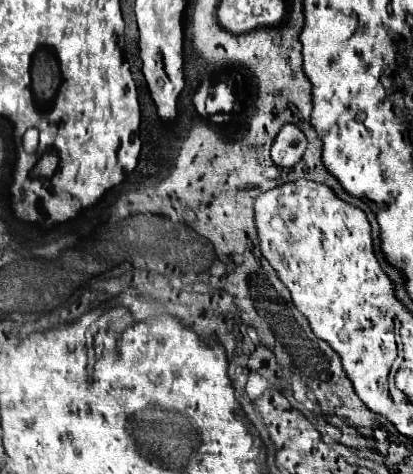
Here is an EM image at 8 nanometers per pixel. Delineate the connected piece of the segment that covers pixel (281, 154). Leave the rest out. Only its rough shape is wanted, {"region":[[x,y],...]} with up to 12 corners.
{"region":[[285,123],[271,147],[271,159],[283,169],[297,165],[307,137]]}

